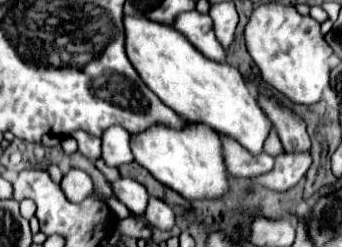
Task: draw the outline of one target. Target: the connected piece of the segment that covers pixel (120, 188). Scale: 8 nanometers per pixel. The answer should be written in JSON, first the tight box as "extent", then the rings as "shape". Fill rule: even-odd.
{"extent":[110,179,148,213],"shape":[[[116,179],[110,183],[112,187],[112,195],[124,203],[132,213],[144,213],[146,211],[146,203],[148,203],[148,191],[146,187],[142,187],[138,181],[134,179]]]}

